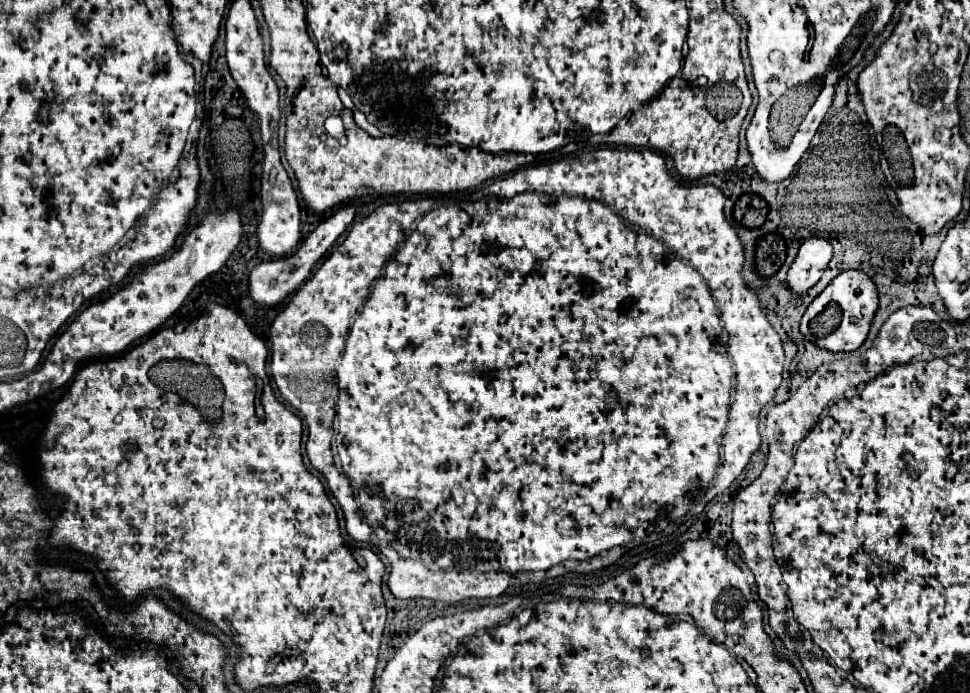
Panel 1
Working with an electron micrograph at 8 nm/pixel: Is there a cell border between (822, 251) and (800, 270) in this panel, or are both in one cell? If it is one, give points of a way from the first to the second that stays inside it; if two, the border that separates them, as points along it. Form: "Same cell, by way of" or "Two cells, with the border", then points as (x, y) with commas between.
Same cell, by way of (799, 269)

